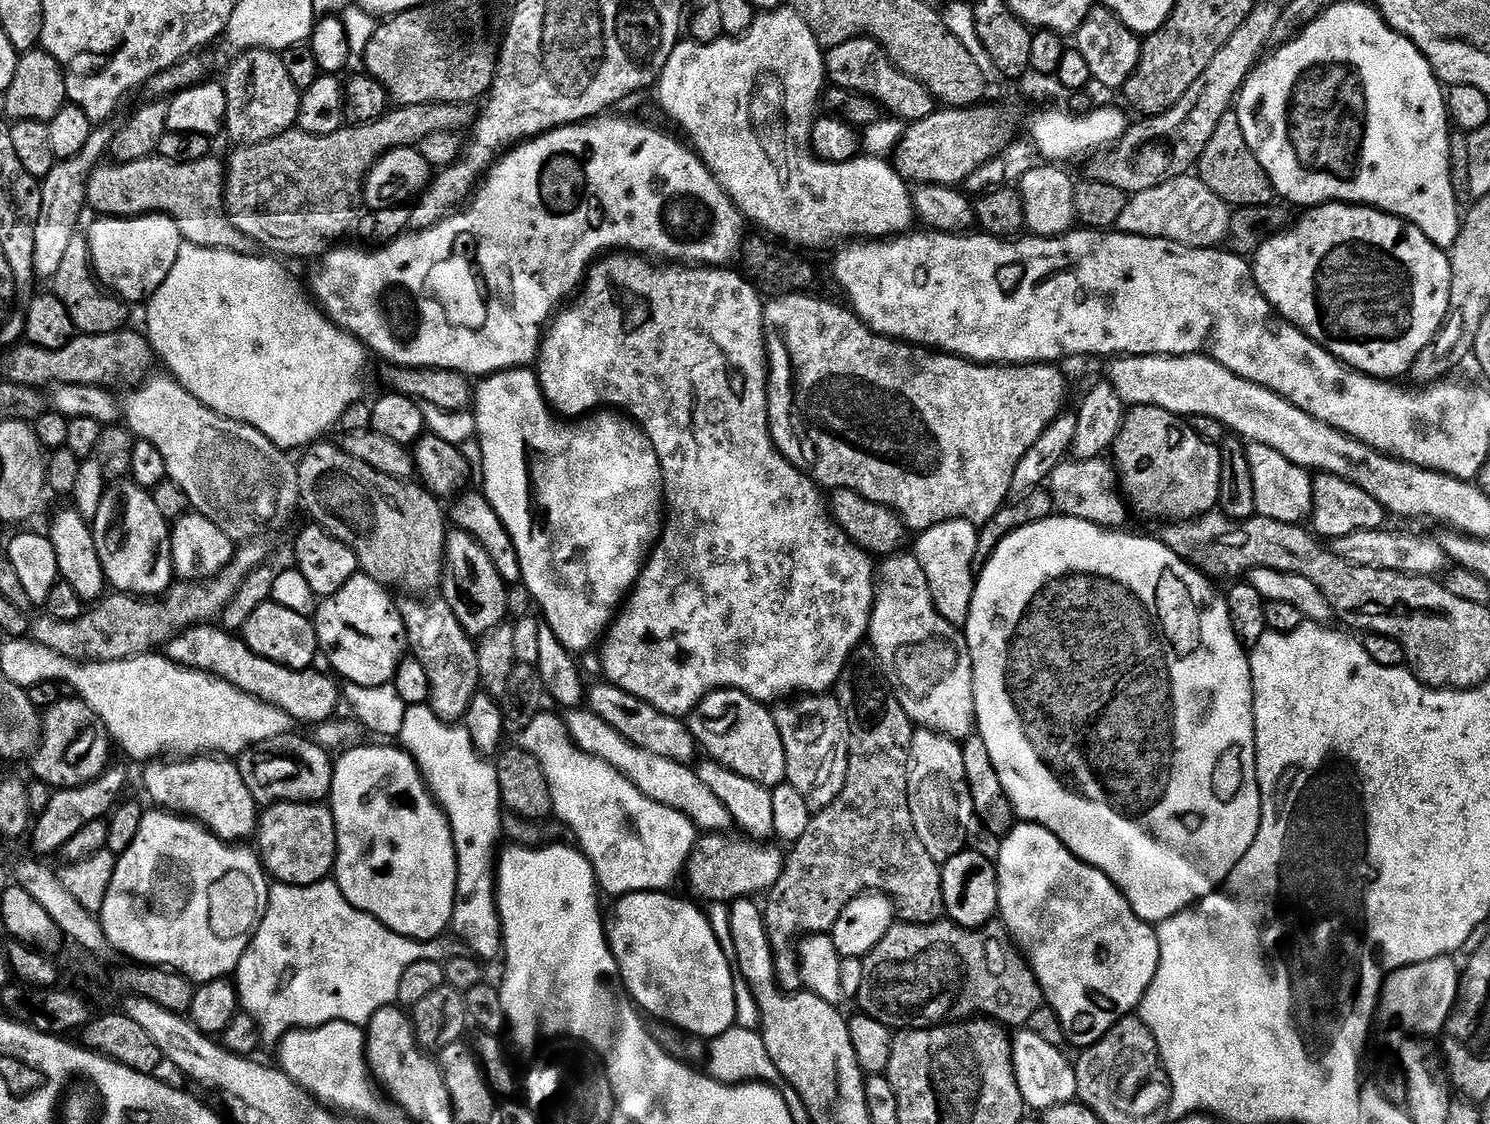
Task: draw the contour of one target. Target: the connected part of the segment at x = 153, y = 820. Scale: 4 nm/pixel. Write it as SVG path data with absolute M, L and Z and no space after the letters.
M167 810L145 811L138 827L137 836L127 850L118 856L114 878L110 882L110 890L106 894L106 902L98 913L98 919L105 930L105 936L116 948L121 957L129 956L132 960L144 966L163 966L165 969L185 976L192 982L205 984L211 980L222 980L235 973L242 954L246 954L248 944L268 909L268 893L270 891L270 877L257 853L248 846L233 846L229 841L220 840L215 833L204 827L199 820L185 818L180 814L173 814Z

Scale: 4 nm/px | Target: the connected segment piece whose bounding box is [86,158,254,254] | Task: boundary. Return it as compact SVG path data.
M149 158L117 164L104 162L92 169L86 181L86 204L101 217L131 218L163 214L178 222L185 241L199 248L221 248L227 252L251 253L254 241L234 226L224 206L226 168L215 158L193 164L172 164L169 160Z

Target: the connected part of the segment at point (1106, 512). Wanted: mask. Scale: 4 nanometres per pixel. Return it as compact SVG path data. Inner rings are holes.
M1069 458L1052 472L1050 487L1055 511L1062 516L1073 516L1100 528L1120 530L1125 527L1130 516L1130 508L1118 487L1118 472L1107 459L1077 460Z

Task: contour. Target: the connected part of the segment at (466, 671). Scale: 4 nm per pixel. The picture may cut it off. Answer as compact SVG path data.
M436 598L429 604L423 604L420 600L423 599L401 599L399 607L408 631L411 653L415 660L426 666L426 678L430 678L430 707L439 720L463 721L480 688L476 644L468 631L460 625L458 618L454 618L454 610L450 610L443 598Z

